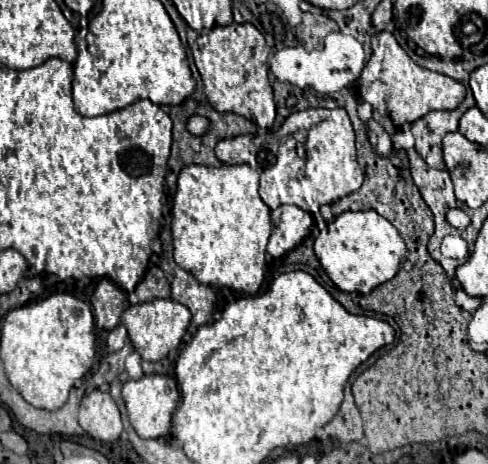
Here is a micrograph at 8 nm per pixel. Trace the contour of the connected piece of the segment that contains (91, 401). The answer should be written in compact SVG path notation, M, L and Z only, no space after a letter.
M94 389L80 401L80 427L98 441L116 441L122 433L118 405L100 389Z

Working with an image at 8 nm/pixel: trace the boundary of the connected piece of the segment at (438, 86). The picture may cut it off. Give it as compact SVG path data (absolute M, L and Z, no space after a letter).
M382 31L382 33L372 35L372 49L374 53L360 75L360 97L362 101L370 103L380 115L382 115L382 101L384 101L386 103L384 115L390 115L396 127L404 123L414 123L426 113L436 111L436 109L452 111L464 101L466 97L464 85L460 85L458 81L446 75L440 75L440 73L434 73L416 65L408 57L408 53L398 45L392 33Z

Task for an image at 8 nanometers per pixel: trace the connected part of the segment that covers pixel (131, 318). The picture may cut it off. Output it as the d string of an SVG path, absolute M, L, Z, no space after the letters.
M170 297L132 305L122 313L122 323L130 331L130 341L132 341L134 349L140 353L140 357L146 361L160 361L160 359L168 357L170 351L178 349L178 345L190 325L190 319L192 319L190 311L182 303L178 303Z

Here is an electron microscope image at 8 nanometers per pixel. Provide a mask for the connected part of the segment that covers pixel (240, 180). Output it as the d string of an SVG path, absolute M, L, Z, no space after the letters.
M186 165L178 175L172 207L172 245L176 265L192 273L200 283L230 287L234 291L256 295L264 281L266 243L272 233L270 207L258 195L258 173L250 165Z

